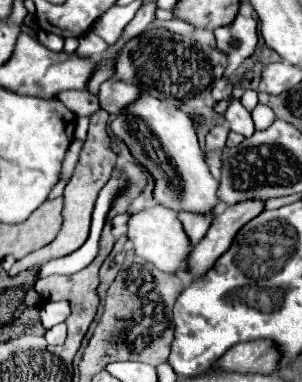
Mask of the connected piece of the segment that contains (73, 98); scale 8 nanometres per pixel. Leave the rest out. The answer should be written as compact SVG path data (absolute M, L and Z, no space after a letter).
M66 90L58 94L58 100L72 110L76 116L92 116L100 106L98 106L98 96L88 94L86 90Z

